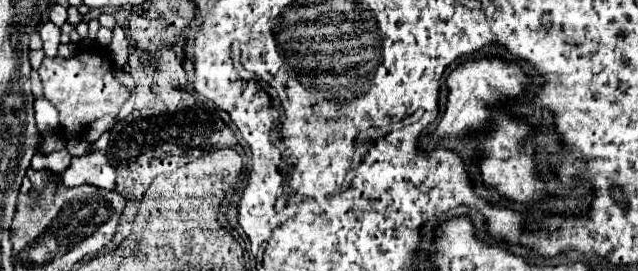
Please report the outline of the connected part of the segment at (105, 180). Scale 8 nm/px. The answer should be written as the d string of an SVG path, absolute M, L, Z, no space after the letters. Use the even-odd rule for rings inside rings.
M95 150L87 156L73 156L69 168L63 172L63 184L93 184L99 188L115 190L115 168L107 160L105 150Z

